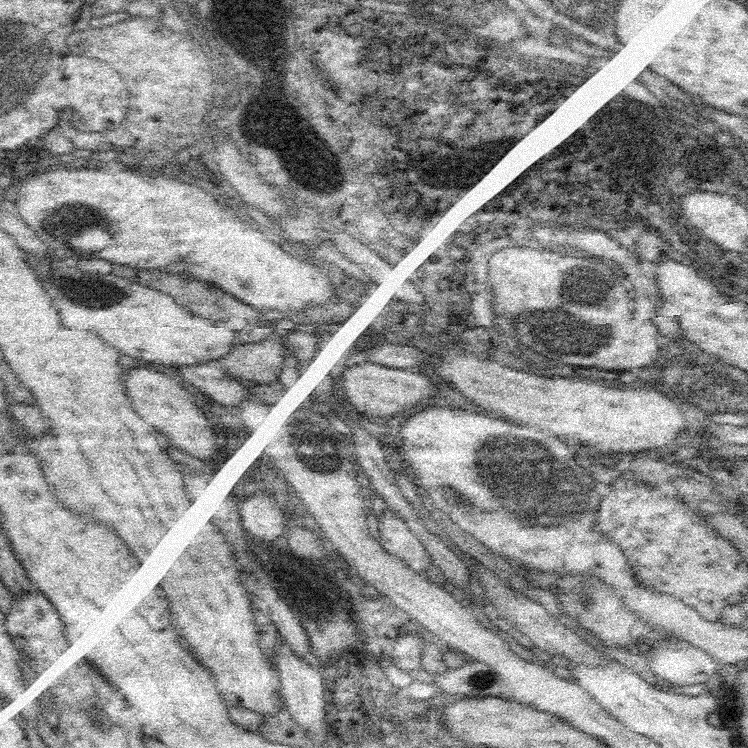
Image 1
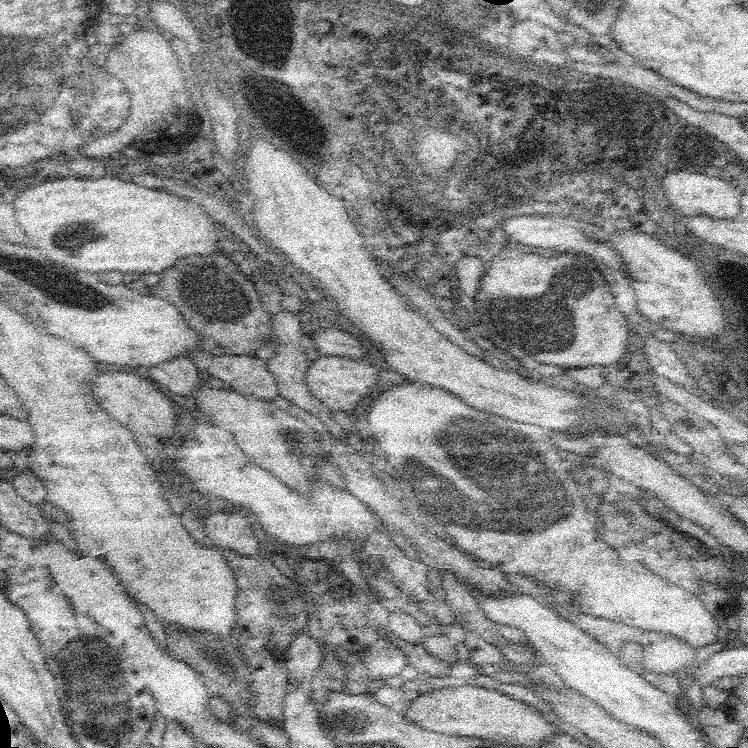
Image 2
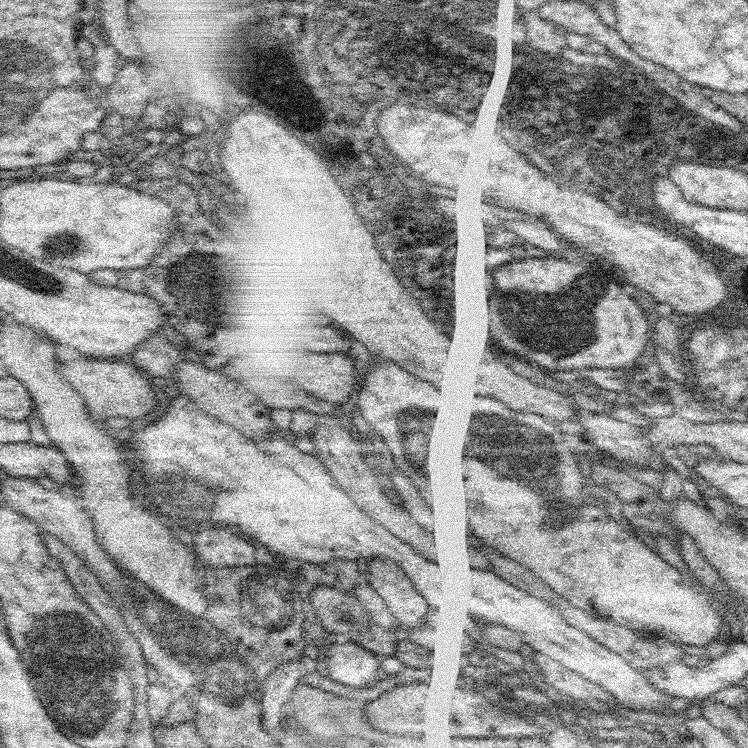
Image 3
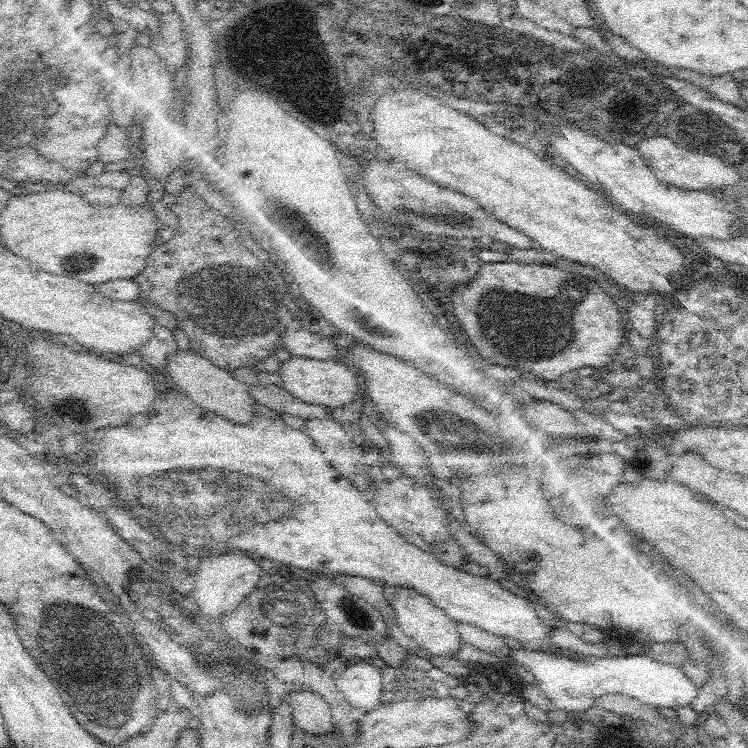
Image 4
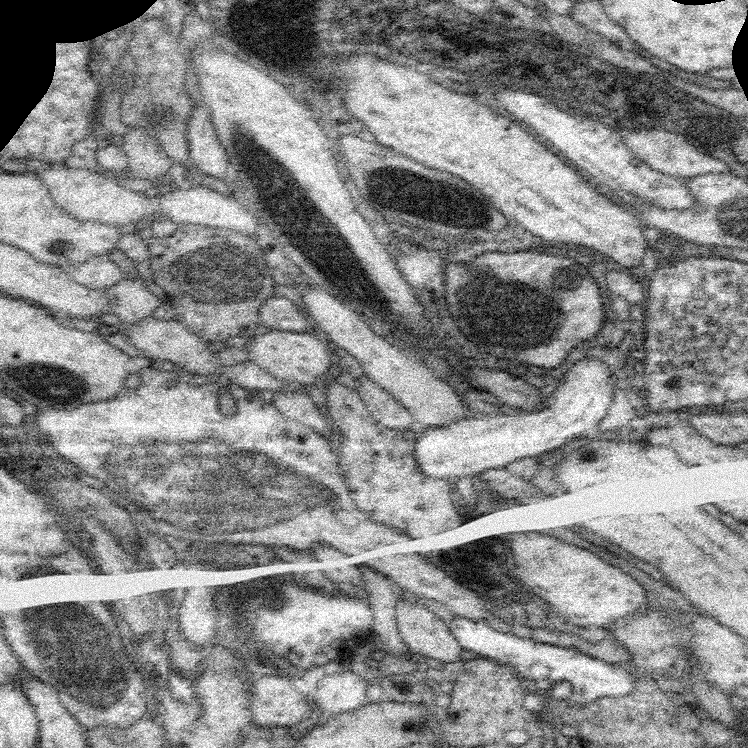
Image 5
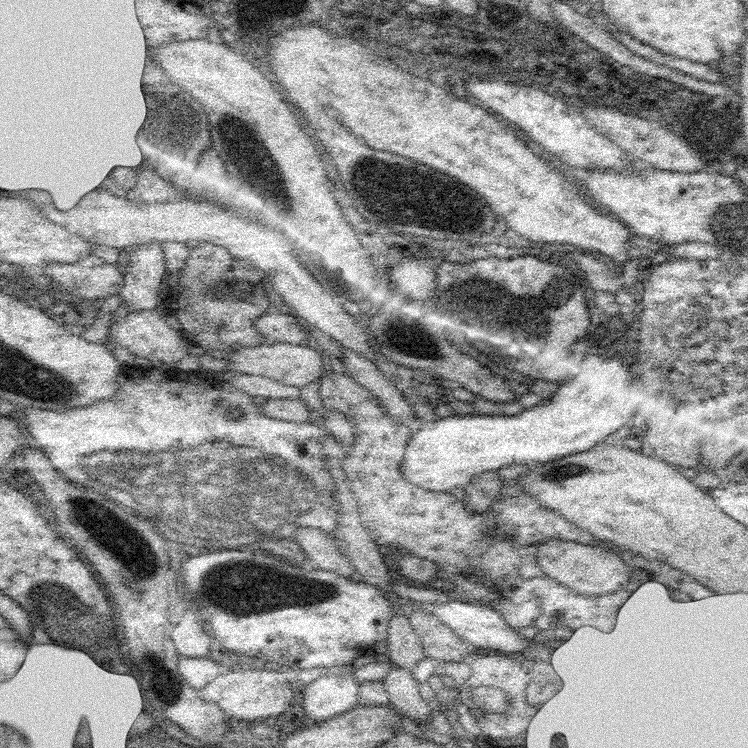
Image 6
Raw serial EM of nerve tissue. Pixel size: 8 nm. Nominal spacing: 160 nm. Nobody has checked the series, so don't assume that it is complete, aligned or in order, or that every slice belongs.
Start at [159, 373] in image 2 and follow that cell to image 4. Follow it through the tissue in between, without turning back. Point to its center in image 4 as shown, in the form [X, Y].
[162, 344]

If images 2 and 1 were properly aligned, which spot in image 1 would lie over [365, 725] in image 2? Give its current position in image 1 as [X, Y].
[374, 733]

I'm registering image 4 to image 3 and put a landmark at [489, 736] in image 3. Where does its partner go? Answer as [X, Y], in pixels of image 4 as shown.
[485, 745]

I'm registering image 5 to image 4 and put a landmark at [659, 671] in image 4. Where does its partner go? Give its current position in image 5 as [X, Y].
[652, 675]

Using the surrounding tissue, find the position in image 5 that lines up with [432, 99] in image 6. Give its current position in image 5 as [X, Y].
[436, 91]

